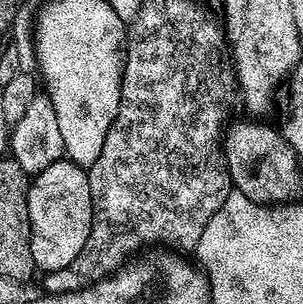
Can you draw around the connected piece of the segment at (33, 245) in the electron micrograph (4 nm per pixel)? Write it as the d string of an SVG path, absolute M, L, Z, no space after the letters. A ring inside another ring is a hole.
M65 157L37 173L28 185L30 253L37 268L47 273L70 265L90 237L93 218L90 181L85 168Z

